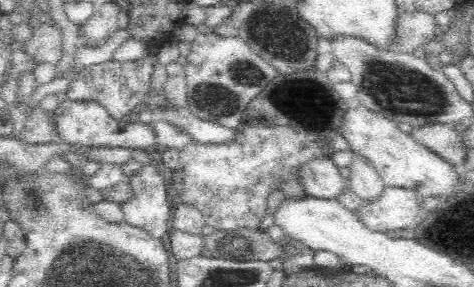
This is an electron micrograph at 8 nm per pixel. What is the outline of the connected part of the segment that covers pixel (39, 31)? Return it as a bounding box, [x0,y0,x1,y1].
[24,23,62,65]

